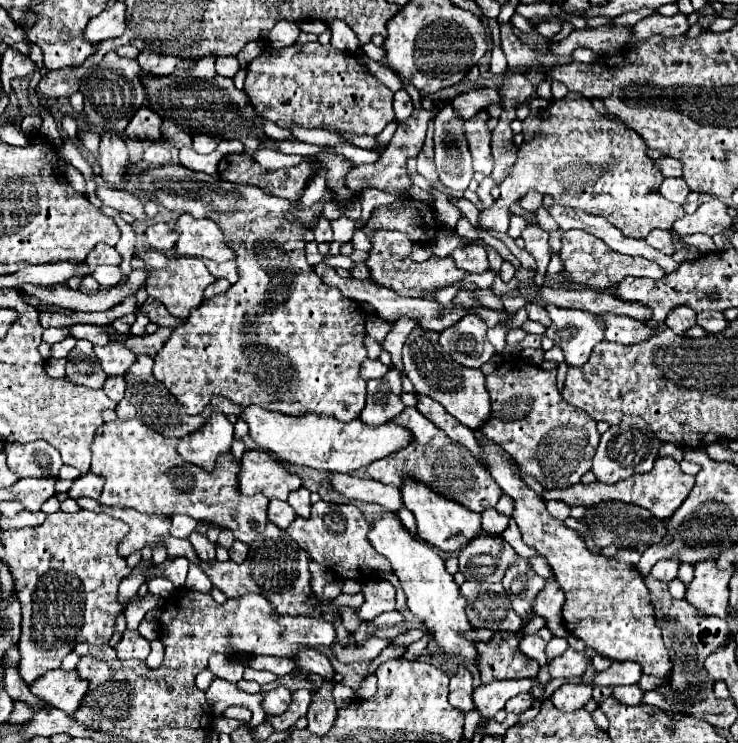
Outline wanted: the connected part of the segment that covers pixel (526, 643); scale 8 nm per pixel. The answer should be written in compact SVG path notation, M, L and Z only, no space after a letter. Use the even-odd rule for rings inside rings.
M542 628L540 632L522 638L522 640L520 640L520 650L522 650L522 654L526 654L528 658L536 660L540 666L546 666L548 660L546 660L544 648L546 648L546 644L548 644L550 640L552 640L552 632L550 632L548 628Z

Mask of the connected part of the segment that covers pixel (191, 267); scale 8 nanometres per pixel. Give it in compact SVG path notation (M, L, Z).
M172 258L166 268L152 270L150 278L146 280L146 292L150 298L160 300L168 312L172 312L176 318L186 320L190 316L192 308L198 308L202 304L202 292L208 284L212 284L216 278L208 272L206 264L200 258Z

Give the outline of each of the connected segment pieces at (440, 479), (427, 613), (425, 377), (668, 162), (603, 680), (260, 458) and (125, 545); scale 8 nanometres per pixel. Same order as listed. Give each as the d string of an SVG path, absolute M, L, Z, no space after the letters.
M404 408L404 412L396 416L394 422L412 430L414 444L410 444L410 448L404 448L402 452L396 452L384 460L370 464L368 466L370 478L400 488L402 478L412 476L414 480L428 484L434 492L440 492L442 496L448 496L450 500L456 500L474 512L484 512L486 508L496 506L502 490L498 488L498 484L494 484L490 472L478 460L474 460L474 456L464 446L458 446L456 452L450 452L448 444L452 444L452 440L446 436L446 432L434 426L416 408Z
M384 512L378 520L374 520L370 524L368 540L376 548L376 552L382 554L390 562L392 572L398 576L402 590L406 594L408 610L416 618L420 618L428 626L428 630L432 630L434 642L444 652L448 652L452 656L460 656L462 662L476 662L476 658L478 658L476 646L474 646L474 642L464 638L466 630L472 630L472 626L464 614L466 598L462 596L460 586L454 582L452 574L446 572L444 560L440 558L440 554L434 552L434 548L430 544L414 538L404 528L404 524L400 522L400 518L394 512Z
M416 326L404 342L402 364L404 364L406 376L410 376L410 382L414 384L416 392L440 402L446 408L446 412L450 412L464 426L478 430L482 426L482 422L490 416L490 396L484 388L482 370L464 368L458 362L450 360L450 356L438 344L438 332L422 330Z
M660 158L658 160L664 176L682 176L682 162L676 158Z
M588 658L588 670L582 674L586 682L594 680L596 686L618 686L618 684L638 684L642 676L642 666L638 662L612 662L606 672L596 674L592 668L592 660Z
M246 448L240 470L240 492L246 496L264 494L268 498L286 500L290 492L302 486L302 478L288 472L278 458L260 448Z
M76 500L80 508L88 508L92 512L104 512L112 518L124 520L130 526L130 536L120 542L120 554L130 556L134 550L142 550L144 546L158 546L162 544L160 538L170 532L170 518L168 516L158 516L158 514L140 514L130 508L118 508L118 506L104 506L98 500Z

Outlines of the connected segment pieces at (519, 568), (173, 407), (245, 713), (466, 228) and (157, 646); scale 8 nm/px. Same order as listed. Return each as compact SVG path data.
M520 558L506 570L502 586L512 602L512 608L524 618L532 612L536 594L544 588L544 578L540 578L528 564L528 558Z
M140 354L138 360L126 372L126 396L116 406L118 418L122 418L122 420L138 418L146 426L154 428L158 434L162 434L166 438L184 438L184 436L196 432L198 426L204 424L202 414L198 414L198 416L186 414L186 410L182 408L182 404L178 404L178 400L164 388L164 384L158 384L154 380L154 376L152 376L152 364L154 364L154 360L150 356Z
M230 706L230 708L226 708L224 716L226 718L236 718L236 720L242 720L242 722L250 722L252 712L248 708L242 708L242 706Z
M460 216L455 227L456 232L467 239L474 240L477 244L484 246L484 241L481 236L476 232L476 229L468 222L464 216Z
M154 640L152 642L152 652L150 652L146 664L150 664L150 668L158 668L160 662L162 662L162 658L164 658L164 646L162 646L160 640Z

